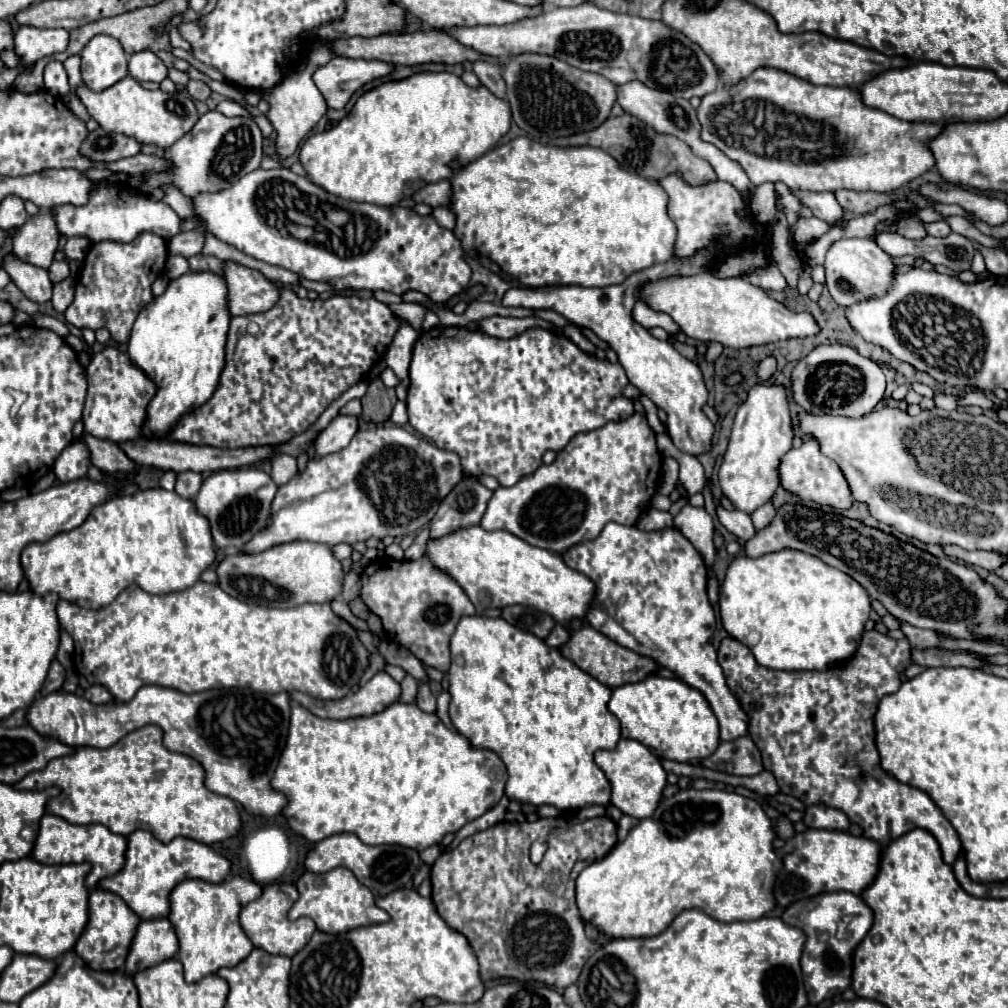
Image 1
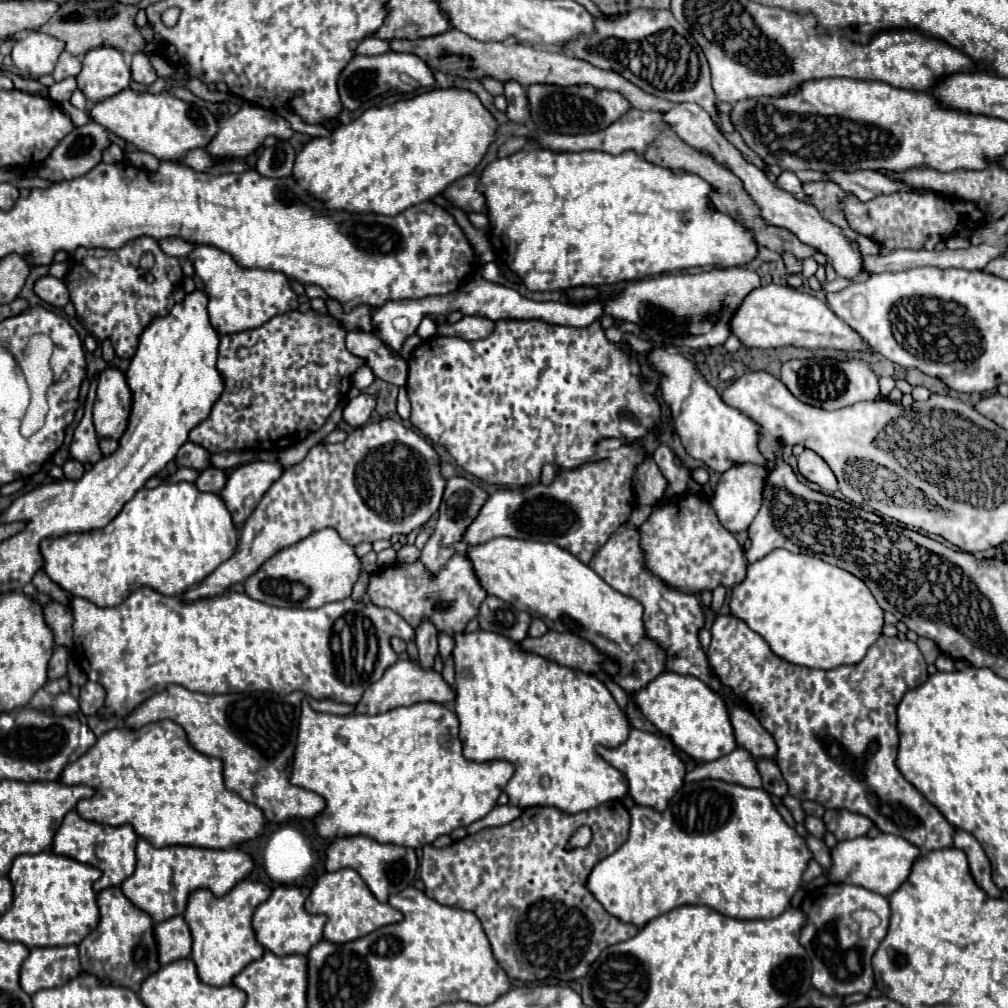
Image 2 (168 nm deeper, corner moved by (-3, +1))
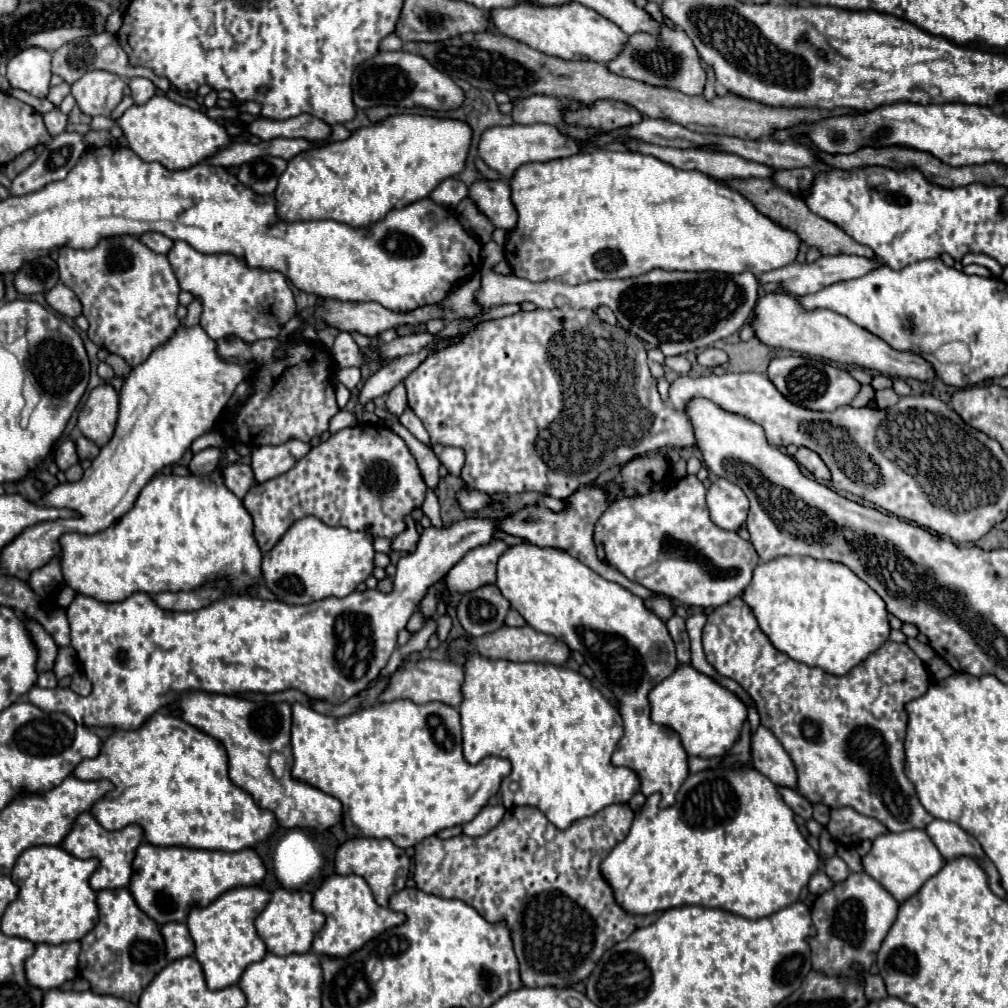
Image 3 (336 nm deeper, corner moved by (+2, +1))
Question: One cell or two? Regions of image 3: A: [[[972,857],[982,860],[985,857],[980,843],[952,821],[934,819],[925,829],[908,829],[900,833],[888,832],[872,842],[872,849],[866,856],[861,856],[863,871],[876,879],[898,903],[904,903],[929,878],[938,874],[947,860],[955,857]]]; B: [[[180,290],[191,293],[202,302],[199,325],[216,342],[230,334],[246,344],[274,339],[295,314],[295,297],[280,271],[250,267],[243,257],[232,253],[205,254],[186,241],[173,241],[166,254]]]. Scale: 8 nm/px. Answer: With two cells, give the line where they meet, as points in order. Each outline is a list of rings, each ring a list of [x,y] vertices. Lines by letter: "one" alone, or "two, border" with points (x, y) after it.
A: two, border (925, 829), (925, 833), (931, 842), (947, 859)
B: one

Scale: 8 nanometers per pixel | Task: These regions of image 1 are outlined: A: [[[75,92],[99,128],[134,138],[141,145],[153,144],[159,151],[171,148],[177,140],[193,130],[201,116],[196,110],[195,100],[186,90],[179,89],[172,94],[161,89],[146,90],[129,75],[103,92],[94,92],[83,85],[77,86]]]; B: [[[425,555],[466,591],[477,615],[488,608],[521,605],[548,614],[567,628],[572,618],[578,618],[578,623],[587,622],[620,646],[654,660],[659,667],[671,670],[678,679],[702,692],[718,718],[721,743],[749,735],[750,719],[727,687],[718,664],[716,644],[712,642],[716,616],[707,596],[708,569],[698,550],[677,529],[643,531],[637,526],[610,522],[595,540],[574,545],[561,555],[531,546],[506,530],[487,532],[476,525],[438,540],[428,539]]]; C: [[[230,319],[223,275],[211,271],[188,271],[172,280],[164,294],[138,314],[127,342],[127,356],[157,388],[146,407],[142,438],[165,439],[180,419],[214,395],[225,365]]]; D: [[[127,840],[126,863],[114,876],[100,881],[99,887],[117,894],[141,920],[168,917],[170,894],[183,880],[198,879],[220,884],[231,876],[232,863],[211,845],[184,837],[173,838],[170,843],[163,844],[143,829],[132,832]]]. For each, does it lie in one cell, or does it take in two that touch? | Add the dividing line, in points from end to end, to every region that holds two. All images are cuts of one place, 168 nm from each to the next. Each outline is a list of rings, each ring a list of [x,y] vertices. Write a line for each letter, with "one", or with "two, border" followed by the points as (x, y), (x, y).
A: one
B: two, border (562, 555), (568, 565), (587, 575), (595, 586), (595, 596), (585, 621)
C: one
D: one

